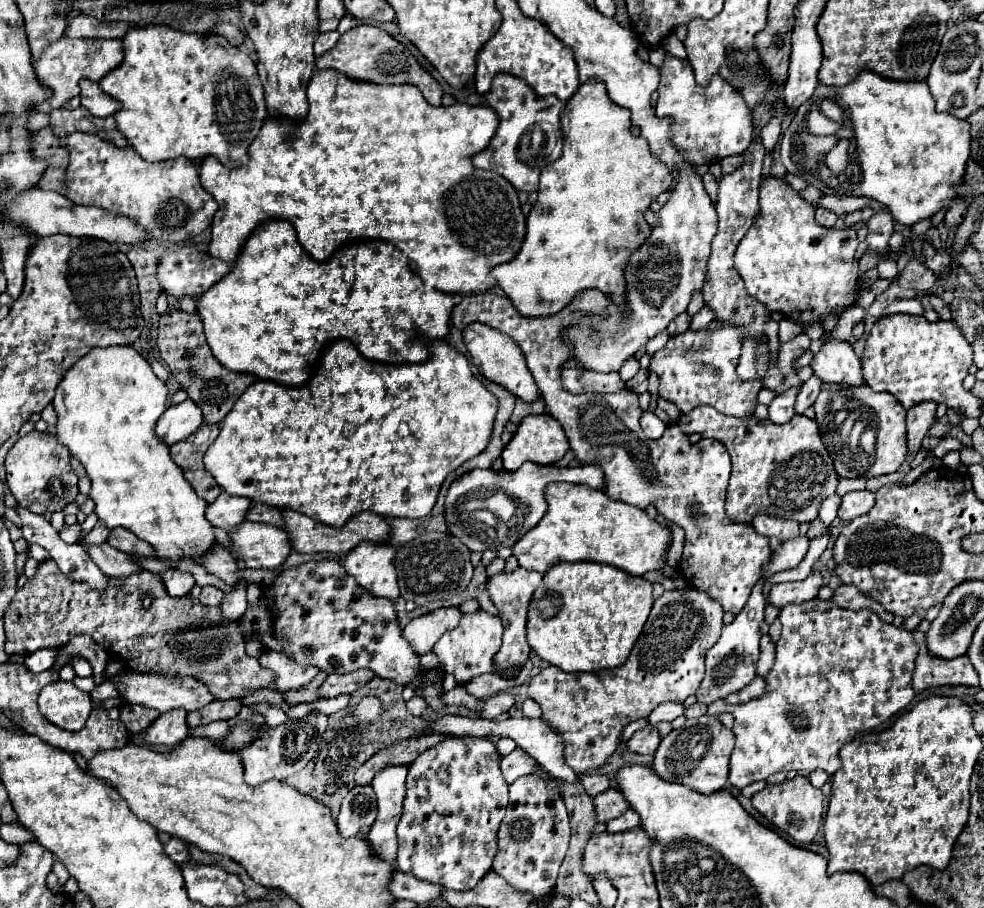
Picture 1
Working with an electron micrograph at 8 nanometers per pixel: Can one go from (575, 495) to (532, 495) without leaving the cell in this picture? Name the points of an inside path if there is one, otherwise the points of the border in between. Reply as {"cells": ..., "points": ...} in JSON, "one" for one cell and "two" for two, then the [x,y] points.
{"cells":"two","points":[[511,547],[530,528],[537,526],[542,516],[546,513],[547,502],[544,498],[544,490],[548,484],[554,482],[572,483],[603,489]]}

